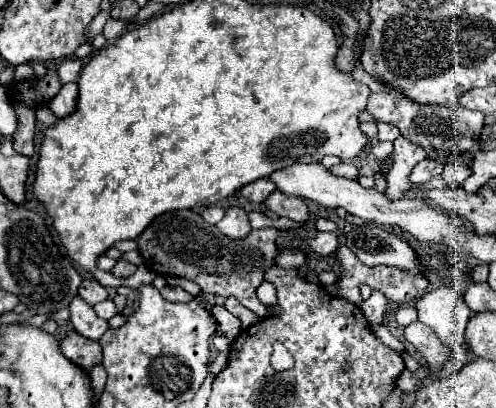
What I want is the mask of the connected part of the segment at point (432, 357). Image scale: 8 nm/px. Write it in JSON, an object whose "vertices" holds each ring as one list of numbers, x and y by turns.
{"vertices":[[416,321,408,327,404,327,404,339,426,359,428,373,436,373,444,367,444,363,450,355,450,349,438,339,438,335,430,327]]}

